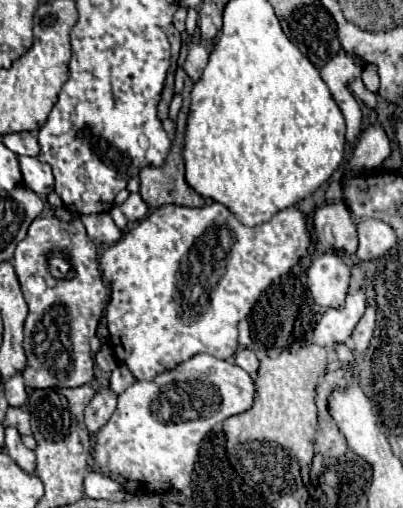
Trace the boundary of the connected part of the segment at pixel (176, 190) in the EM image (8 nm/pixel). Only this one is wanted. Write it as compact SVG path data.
M185 78L185 88L183 88L183 108L179 112L179 118L177 118L177 134L173 138L173 146L171 146L171 152L165 160L165 164L161 168L143 168L141 170L141 198L147 202L147 206L151 208L159 208L163 204L177 204L177 206L205 206L205 200L185 182L185 168L183 168L183 158L181 158L181 152L183 150L183 132L185 132L185 116L187 116L187 104L189 104L189 92L193 88L193 80L191 78Z

